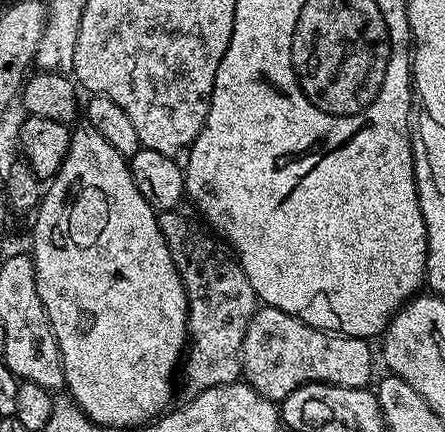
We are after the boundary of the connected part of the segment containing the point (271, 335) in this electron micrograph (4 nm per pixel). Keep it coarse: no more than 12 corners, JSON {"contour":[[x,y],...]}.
{"contour":[[260,305],[242,377],[282,403],[311,382],[366,387],[368,339]]}

